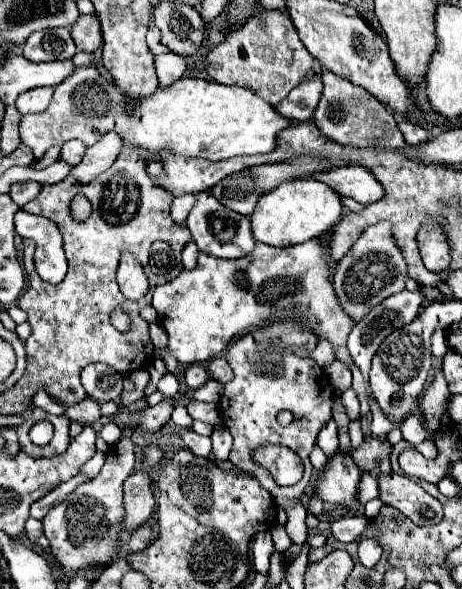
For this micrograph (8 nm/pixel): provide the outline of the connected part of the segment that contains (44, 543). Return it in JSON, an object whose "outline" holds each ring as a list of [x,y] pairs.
{"outline":[[[28,518],[28,522],[26,522],[26,536],[28,536],[34,544],[38,544],[38,546],[42,546],[42,548],[48,548],[48,538],[44,536],[44,528],[42,528],[42,522],[40,522],[40,520]]]}

